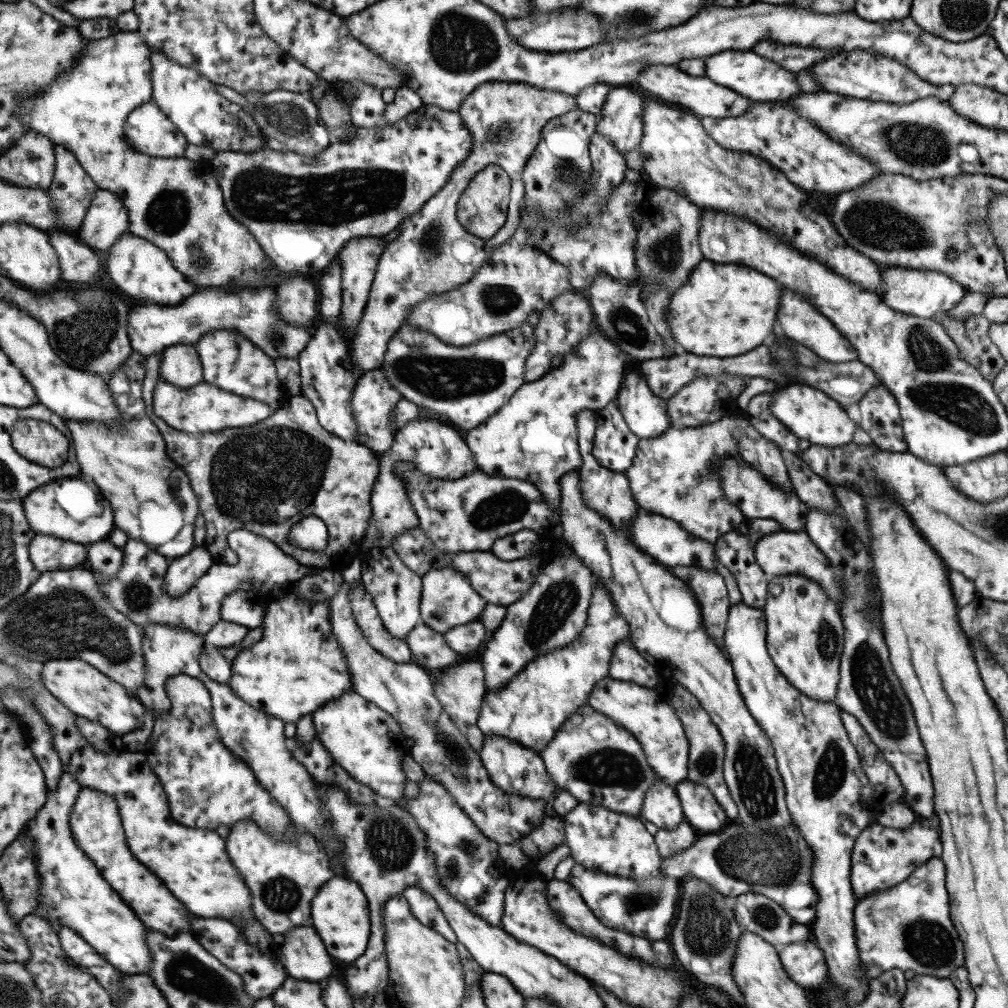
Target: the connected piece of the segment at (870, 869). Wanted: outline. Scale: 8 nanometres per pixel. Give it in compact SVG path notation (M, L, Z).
M916 817L904 830L883 826L879 821L869 823L857 835L850 853L849 884L855 900L897 886L929 858L940 857L941 852L940 838L930 819Z

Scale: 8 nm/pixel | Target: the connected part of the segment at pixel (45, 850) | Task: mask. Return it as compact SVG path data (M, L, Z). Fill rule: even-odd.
M63 773L59 776L56 789L46 790L44 805L35 813L35 816L24 824L20 836L32 838L35 843L34 856L36 859L37 877L39 877L38 893L36 896L36 907L32 910L47 921L59 926L69 926L74 930L97 954L100 954L115 970L120 970L125 975L146 974L150 965L150 951L146 945L145 928L139 919L133 914L123 899L107 884L105 879L99 875L93 862L87 859L83 850L79 849L72 838L68 818L75 802L77 793L82 786L69 774Z

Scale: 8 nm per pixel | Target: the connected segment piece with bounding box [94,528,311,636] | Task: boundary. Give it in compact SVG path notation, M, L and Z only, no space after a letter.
M238 528L232 530L225 541L229 549L237 555L234 565L213 564L197 580L194 585L180 596L169 596L162 589L163 575L168 565L163 555L155 554L154 550L139 539L129 539L121 548L122 563L114 576L104 576L95 572L98 589L109 599L110 605L123 613L133 624L143 628L146 624L164 624L180 626L203 636L212 626L220 621L219 609L223 597L230 592L253 591L255 594L268 594L286 582L298 581L310 574L311 567L299 564L294 558L279 550L275 543L254 535L248 530Z

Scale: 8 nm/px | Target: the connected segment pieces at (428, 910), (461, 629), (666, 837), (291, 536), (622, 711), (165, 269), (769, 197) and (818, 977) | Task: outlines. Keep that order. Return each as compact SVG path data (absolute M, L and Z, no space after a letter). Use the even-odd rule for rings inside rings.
M408 887L402 892L407 901L407 906L413 918L423 926L431 927L435 932L443 935L450 943L456 941L456 934L452 931L449 923L445 921L441 910L437 908L435 899L423 890Z
M479 620L450 628L442 635L445 645L461 656L467 652L473 652L473 650L480 650L488 637Z
M685 820L673 830L657 829L654 836L654 844L661 859L671 857L683 848L692 846L698 837L698 833Z
M305 517L287 533L287 542L305 550L323 550L328 541L325 523L317 517Z
M604 676L591 687L586 703L591 709L604 714L616 725L628 730L641 745L648 765L659 780L665 779L669 785L675 786L687 774L688 740L675 711L660 695L660 691L665 691L670 686L672 684L663 681L660 688L647 688L631 681Z
M123 233L108 249L105 268L111 282L133 298L145 298L153 304L161 306L175 306L181 300L191 296L197 288L183 278L178 270L171 264L169 257L154 244L132 233Z
M653 97L645 99L642 107L642 134L637 149L641 155L642 170L658 187L668 188L682 194L700 209L721 211L752 220L762 229L779 234L779 238L787 241L792 249L808 254L808 257L816 258L816 261L828 266L829 270L835 271L854 285L859 285L879 296L882 295L882 280L876 263L854 248L847 246L829 218L823 218L815 214L813 210L809 210L805 206L805 194L801 194L799 187L791 184L779 169L775 169L758 156L751 156L736 150L725 150L707 136L700 119L693 113L674 110L669 107L669 104Z
M813 938L779 947L778 957L787 977L803 989L815 990L828 978L823 953Z

